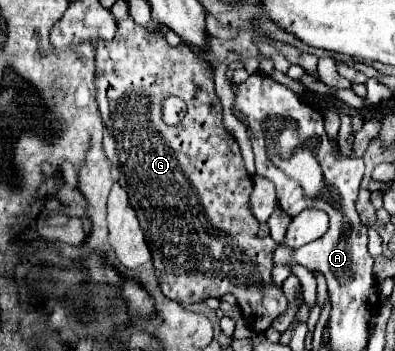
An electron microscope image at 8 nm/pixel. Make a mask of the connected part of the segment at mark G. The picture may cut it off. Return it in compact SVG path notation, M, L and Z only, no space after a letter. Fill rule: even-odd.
M123 18L123 20L117 22L117 34L115 34L113 42L103 42L103 40L97 42L97 64L95 66L97 66L97 76L95 76L97 104L99 104L103 126L105 126L103 150L105 150L105 156L109 158L109 162L117 168L117 182L129 194L129 202L131 202L131 206L137 212L137 218L141 222L141 228L145 232L147 244L149 244L151 254L153 254L155 270L159 272L159 284L161 284L163 294L167 298L175 300L175 302L181 302L181 304L197 304L197 302L203 302L207 298L221 298L223 294L233 294L237 298L237 304L243 310L247 326L253 328L259 334L265 334L265 330L271 328L275 318L279 318L287 310L287 300L285 300L283 290L271 280L271 270L273 270L271 256L277 250L277 242L273 238L259 240L255 236L257 228L259 228L259 222L253 216L251 206L249 206L249 196L251 196L251 190L253 190L253 180L251 180L251 176L245 170L245 164L243 164L243 158L241 158L241 152L239 152L239 144L235 142L235 138L221 124L221 102L219 102L219 96L215 92L215 68L209 62L205 62L199 54L195 54L189 46L179 44L177 48L171 48L165 42L165 38L151 36L145 28L135 24L131 18ZM165 96L179 96L187 104L187 114L185 114L183 122L179 126L175 126L175 128L169 128L169 126L165 126L161 122L161 108L159 108L159 104L161 104L161 100Z

